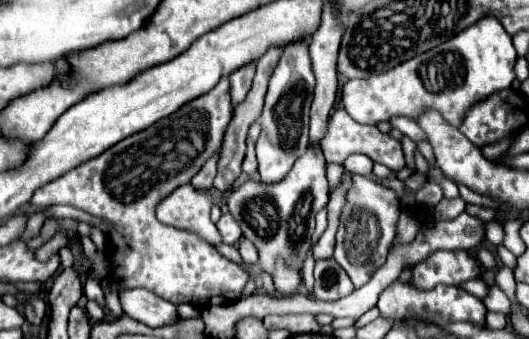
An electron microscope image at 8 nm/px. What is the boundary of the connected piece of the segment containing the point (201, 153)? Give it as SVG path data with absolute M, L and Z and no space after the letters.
M221 78L219 88L213 88L211 92L191 100L171 116L155 122L147 130L141 130L97 158L91 158L83 162L81 166L69 170L61 178L55 178L53 182L41 186L35 190L31 204L39 208L49 208L55 204L69 204L75 208L81 208L93 216L105 218L113 224L113 230L109 232L109 246L107 256L111 262L113 278L119 282L119 288L147 288L153 294L173 302L173 304L191 304L195 308L209 308L217 304L229 304L235 302L243 290L243 286L249 280L249 274L243 272L235 262L221 256L215 246L207 244L203 238L193 236L187 230L173 230L171 226L161 224L155 218L155 206L171 194L171 190L189 184L191 178L201 170L201 166L221 148L223 134L231 122L231 100L229 100L229 80Z

